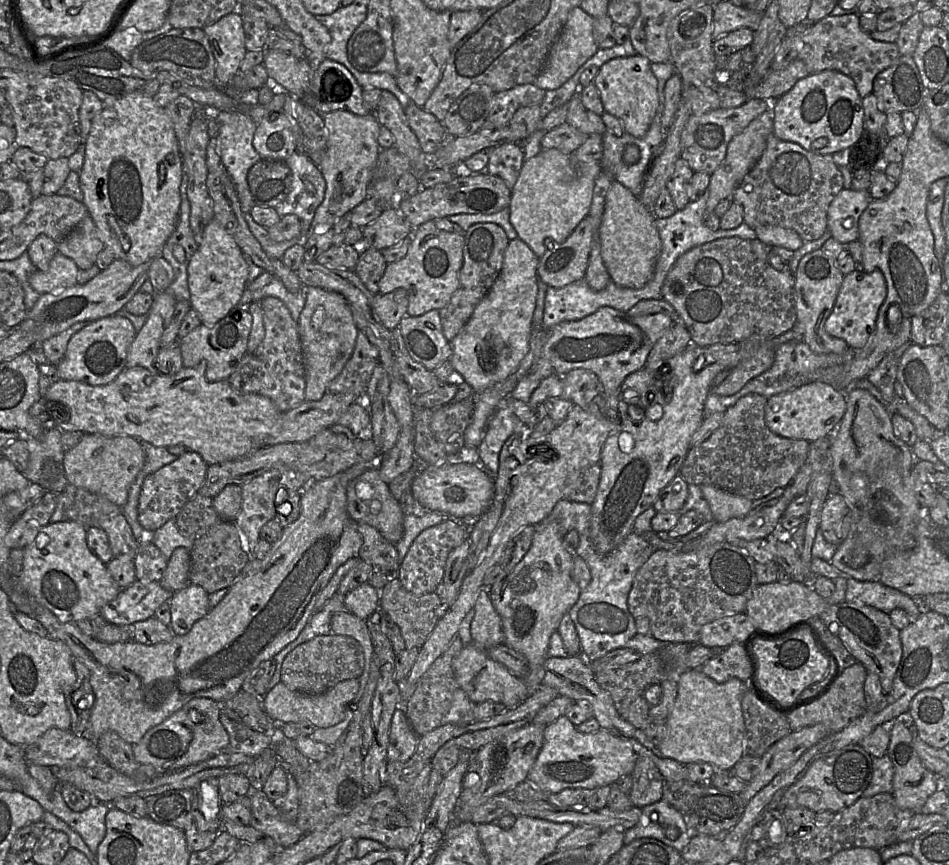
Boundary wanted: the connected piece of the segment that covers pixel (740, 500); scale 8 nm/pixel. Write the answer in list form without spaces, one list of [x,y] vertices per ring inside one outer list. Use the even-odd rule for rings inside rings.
[[[712,485],[699,486],[708,502],[715,522],[726,522],[748,514],[753,508],[752,501]]]

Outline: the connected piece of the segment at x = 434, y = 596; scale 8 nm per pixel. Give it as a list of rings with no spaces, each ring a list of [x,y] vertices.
[[[390,574],[388,582],[379,591],[379,609],[398,626],[406,649],[420,649],[439,620],[442,603],[440,596],[435,592],[415,595],[407,591],[396,574]]]

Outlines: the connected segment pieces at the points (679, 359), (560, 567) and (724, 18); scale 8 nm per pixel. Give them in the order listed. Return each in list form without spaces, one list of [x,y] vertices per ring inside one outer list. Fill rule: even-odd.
[[[690,343],[684,351],[676,354],[675,356],[673,356],[672,358],[670,358],[667,361],[667,364],[670,367],[670,371],[666,374],[666,376],[663,376],[663,377],[675,377],[675,382],[678,385],[668,385],[668,381],[664,381],[662,383],[661,382],[662,372],[660,369],[658,371],[654,372],[653,370],[646,369],[645,367],[641,368],[638,371],[635,371],[635,372],[629,374],[622,382],[620,390],[619,390],[618,405],[617,405],[619,422],[616,425],[616,427],[614,428],[614,430],[608,435],[608,437],[605,440],[605,443],[603,445],[601,457],[600,457],[600,462],[599,462],[599,465],[601,467],[600,480],[599,480],[595,499],[591,504],[590,536],[591,536],[591,540],[592,540],[592,543],[594,545],[594,548],[599,554],[607,554],[607,553],[611,552],[614,548],[616,548],[618,545],[620,545],[624,541],[624,539],[627,537],[627,535],[629,535],[631,532],[633,532],[635,519],[642,512],[644,512],[645,510],[647,510],[648,508],[653,506],[655,500],[657,499],[658,495],[663,490],[663,488],[666,487],[671,482],[671,480],[676,475],[679,474],[680,467],[683,464],[683,461],[687,455],[689,448],[690,448],[691,437],[693,436],[695,431],[700,427],[700,425],[702,424],[702,421],[704,419],[704,404],[705,404],[705,400],[706,400],[709,392],[712,390],[712,382],[713,382],[714,378],[717,376],[717,374],[719,374],[723,370],[723,367],[720,364],[711,363],[711,364],[705,365],[699,371],[694,372],[693,366],[694,366],[694,363],[697,360],[697,358],[700,356],[700,354],[702,354],[702,347],[699,347],[694,343]],[[660,383],[662,383],[661,388],[667,388],[667,392],[665,392],[665,395],[654,395],[653,400],[649,401],[647,399],[648,392],[651,391],[651,392],[656,393],[657,391],[659,391],[659,384]],[[627,389],[635,390],[637,393],[637,396],[634,396],[634,397],[631,397],[631,398],[628,398],[625,400],[624,393]],[[629,403],[630,404],[637,404],[637,405],[639,405],[640,408],[643,409],[644,416],[640,421],[635,421],[629,415],[628,407],[629,406],[637,407],[636,405],[628,405]]]
[[[543,521],[536,526],[532,544],[522,560],[503,579],[492,586],[485,587],[492,604],[501,617],[505,635],[505,644],[523,654],[527,659],[527,671],[522,680],[531,693],[537,691],[545,675],[544,663],[548,658],[548,647],[551,635],[557,631],[561,619],[576,604],[580,587],[572,577],[575,555],[568,550],[566,541],[560,535],[555,521]]]
[[[719,1],[713,6],[712,39],[740,28],[757,30],[763,12],[755,12],[733,5],[729,1]]]

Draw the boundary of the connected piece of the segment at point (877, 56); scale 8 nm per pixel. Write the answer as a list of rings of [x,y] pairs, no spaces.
[[[859,14],[826,16],[810,25],[800,39],[797,58],[804,62],[809,74],[832,70],[852,79],[861,98],[873,93],[875,77],[890,67],[900,56],[895,42],[880,42],[872,39],[859,24]]]

